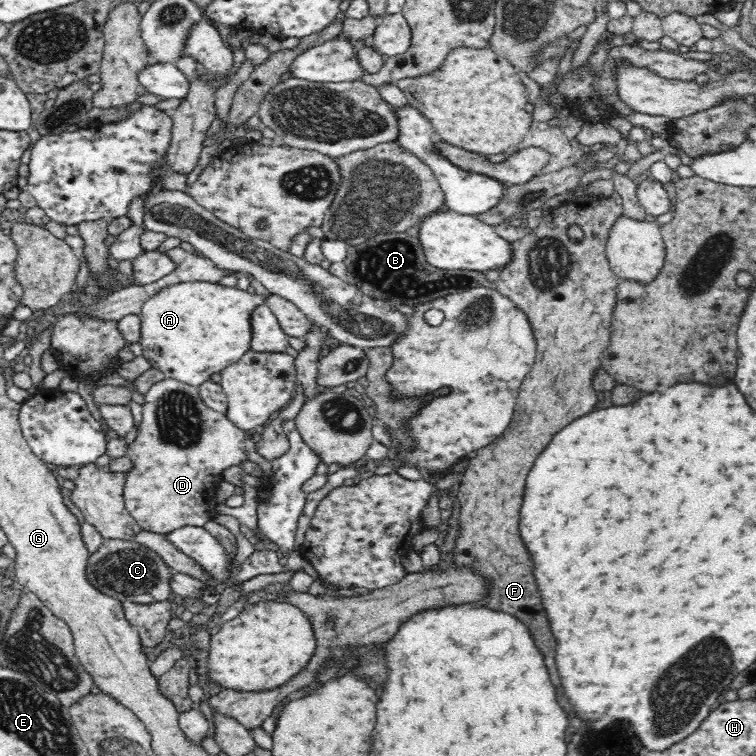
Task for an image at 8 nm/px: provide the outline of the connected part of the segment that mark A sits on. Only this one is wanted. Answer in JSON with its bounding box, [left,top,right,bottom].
[139,282,266,388]

